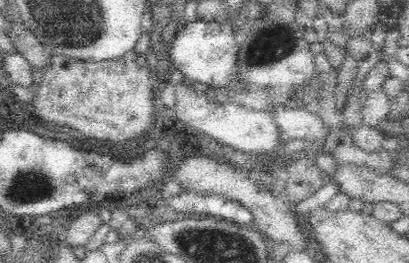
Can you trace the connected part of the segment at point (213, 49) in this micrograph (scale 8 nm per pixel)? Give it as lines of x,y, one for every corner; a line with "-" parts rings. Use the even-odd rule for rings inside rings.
225,21
180,22
169,48
169,59
172,66
180,70
183,76
194,80
195,84
222,86
228,84
230,91
238,91
242,86
234,79
234,62
238,43
234,37
236,26

